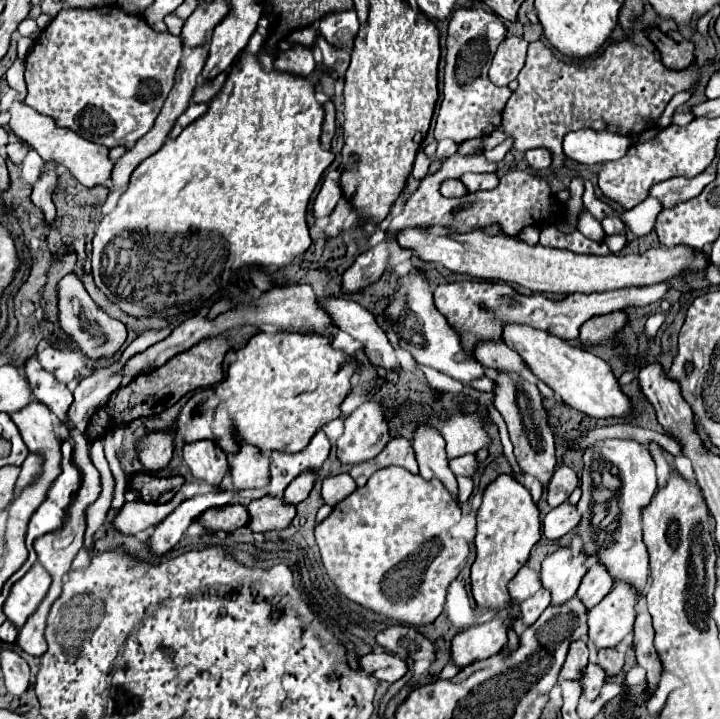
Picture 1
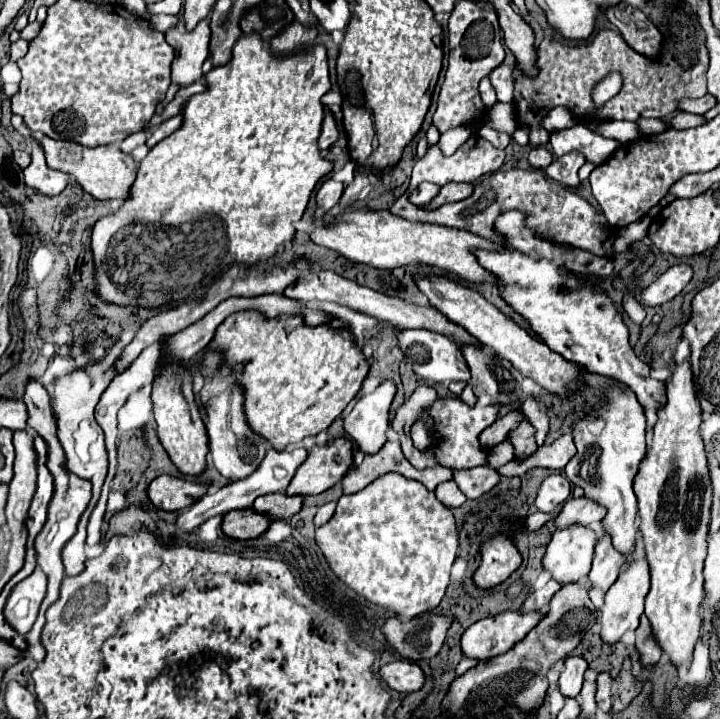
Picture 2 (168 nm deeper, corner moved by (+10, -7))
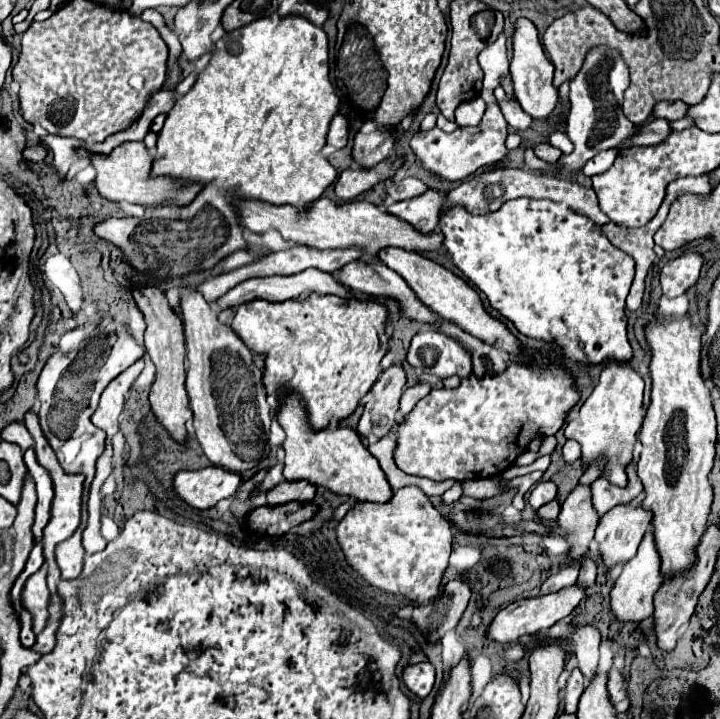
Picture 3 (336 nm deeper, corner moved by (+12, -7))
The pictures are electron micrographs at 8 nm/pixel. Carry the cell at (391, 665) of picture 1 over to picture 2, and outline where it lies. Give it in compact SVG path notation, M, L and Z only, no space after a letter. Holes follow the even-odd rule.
M392 661L384 667L380 667L378 671L380 679L394 691L398 693L408 693L408 691L416 691L424 685L424 675L422 669L412 663L412 661Z

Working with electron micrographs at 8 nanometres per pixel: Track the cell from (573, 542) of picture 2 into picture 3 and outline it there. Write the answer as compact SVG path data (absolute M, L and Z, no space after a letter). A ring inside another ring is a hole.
M576 485L576 489L562 503L558 525L560 533L572 545L570 559L580 559L588 553L588 543L594 537L594 529L600 517L592 505L590 485Z

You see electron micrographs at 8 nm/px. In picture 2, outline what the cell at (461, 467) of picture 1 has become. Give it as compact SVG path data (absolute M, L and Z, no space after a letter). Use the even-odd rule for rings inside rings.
M484 465L472 469L454 469L452 473L458 489L468 499L478 499L482 493L488 493L498 483L498 473Z

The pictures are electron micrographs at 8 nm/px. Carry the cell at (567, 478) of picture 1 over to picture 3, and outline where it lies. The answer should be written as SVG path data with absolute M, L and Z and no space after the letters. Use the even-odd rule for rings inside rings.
M540 481L538 485L536 485L536 489L532 491L532 495L530 495L530 505L534 507L534 509L540 509L544 503L548 503L548 501L552 501L554 497L556 497L556 485L552 483L552 481Z

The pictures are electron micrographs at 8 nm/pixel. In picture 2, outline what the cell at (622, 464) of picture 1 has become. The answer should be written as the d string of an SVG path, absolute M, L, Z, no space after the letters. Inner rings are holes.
M612 387L606 395L606 405L598 407L594 415L584 417L582 421L574 423L574 443L576 455L564 467L566 477L572 485L584 489L584 497L592 499L594 503L606 509L602 519L602 533L612 539L616 551L624 557L632 557L636 549L636 497L632 491L634 477L638 475L640 463L646 457L646 417L630 389L622 391Z

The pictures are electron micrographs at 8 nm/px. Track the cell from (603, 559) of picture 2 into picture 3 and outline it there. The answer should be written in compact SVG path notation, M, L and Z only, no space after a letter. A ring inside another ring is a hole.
M616 505L596 527L594 539L600 543L600 553L606 567L628 561L636 555L636 549L652 523L652 511L638 505Z

